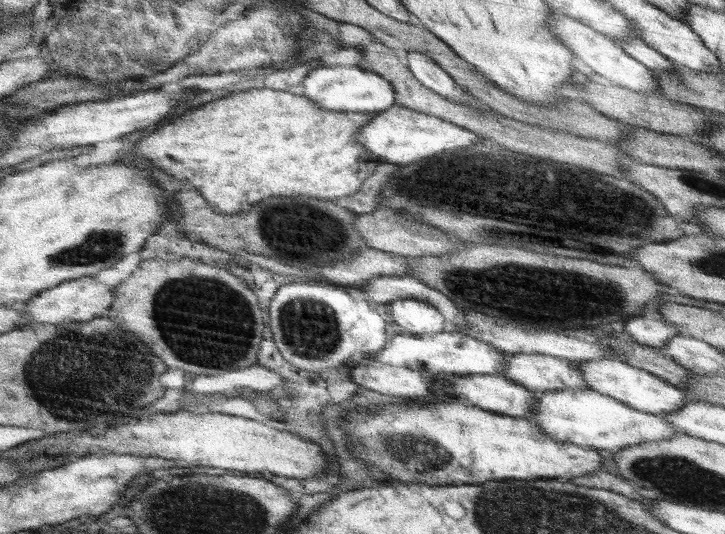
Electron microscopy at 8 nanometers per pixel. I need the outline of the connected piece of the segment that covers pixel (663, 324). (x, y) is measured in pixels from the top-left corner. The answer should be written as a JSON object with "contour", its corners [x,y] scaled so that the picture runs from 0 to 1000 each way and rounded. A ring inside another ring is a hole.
{"contour":[[[890,592],[876,594],[862,607],[862,618],[874,633],[877,642],[898,650],[913,652],[916,640],[939,627],[921,599],[897,599]]]}

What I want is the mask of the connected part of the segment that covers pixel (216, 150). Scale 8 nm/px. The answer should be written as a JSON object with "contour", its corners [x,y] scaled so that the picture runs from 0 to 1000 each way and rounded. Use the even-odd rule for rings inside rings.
{"contour":[[[348,165],[348,169],[339,169],[339,172],[317,172],[312,180],[292,187],[273,202],[268,202],[270,210],[257,210],[254,217],[246,217],[243,225],[237,225],[237,232],[223,234],[215,247],[208,247],[210,255],[197,255],[188,273],[182,277],[188,300],[199,296],[199,300],[207,300],[207,311],[218,311],[223,318],[232,318],[234,330],[240,330],[243,337],[248,337],[251,345],[259,345],[262,352],[270,352],[279,360],[279,367],[284,375],[292,375],[290,384],[298,397],[309,399],[332,399],[339,397],[352,388],[359,375],[370,371],[370,367],[397,367],[397,356],[400,363],[425,363],[425,367],[439,367],[439,371],[469,371],[469,367],[486,367],[491,363],[497,352],[499,352],[499,341],[516,326],[516,315],[521,311],[519,300],[524,300],[521,292],[514,290],[508,283],[499,268],[491,264],[491,251],[499,236],[505,236],[505,228],[510,228],[519,210],[491,210],[491,208],[461,208],[448,206],[430,189],[428,182],[419,182],[419,178],[408,176],[401,169],[378,169],[372,165]]]}

